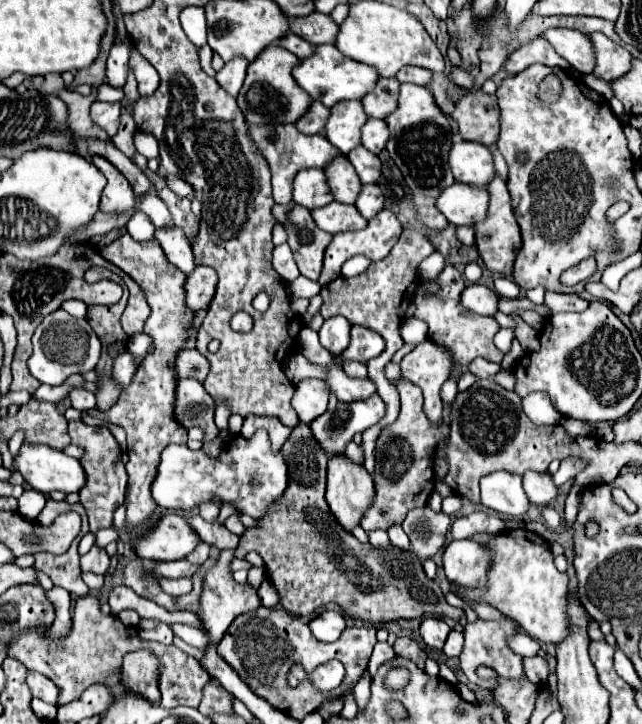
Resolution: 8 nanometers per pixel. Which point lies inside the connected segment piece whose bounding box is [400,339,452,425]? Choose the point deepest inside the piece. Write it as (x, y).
(428, 366)

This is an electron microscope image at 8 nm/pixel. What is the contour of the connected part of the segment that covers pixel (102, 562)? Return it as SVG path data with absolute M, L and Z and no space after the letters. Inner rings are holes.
M94 545L86 555L80 557L81 571L92 571L98 575L106 575L108 565L110 565L110 557L98 545Z

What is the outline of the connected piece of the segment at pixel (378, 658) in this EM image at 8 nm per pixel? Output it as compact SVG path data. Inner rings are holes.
M378 641L376 647L374 647L374 651L372 651L370 663L368 663L368 671L370 671L370 675L376 673L376 669L378 669L380 663L384 663L384 661L388 661L388 659L392 659L392 657L394 657L394 649L392 649L392 645L388 645L388 641L384 641L384 643Z

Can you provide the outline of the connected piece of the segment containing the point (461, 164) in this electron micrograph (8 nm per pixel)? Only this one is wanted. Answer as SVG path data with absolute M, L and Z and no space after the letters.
M460 141L452 145L450 169L456 181L478 187L486 187L496 175L490 149L486 145L470 143L470 141Z

